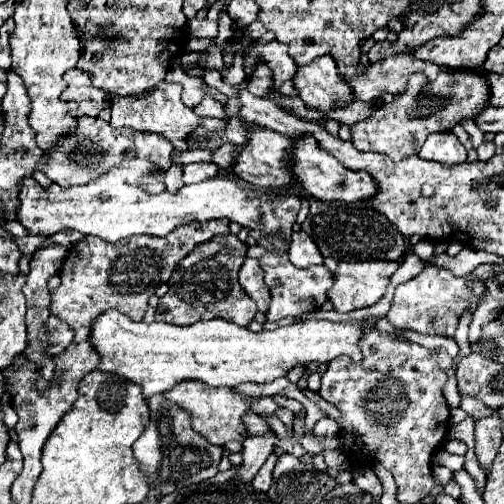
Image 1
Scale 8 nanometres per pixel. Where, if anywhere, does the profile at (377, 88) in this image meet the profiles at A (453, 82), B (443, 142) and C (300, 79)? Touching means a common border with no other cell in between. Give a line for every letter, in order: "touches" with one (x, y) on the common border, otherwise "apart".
A: touches (421, 73)
B: apart
C: touches (347, 84)

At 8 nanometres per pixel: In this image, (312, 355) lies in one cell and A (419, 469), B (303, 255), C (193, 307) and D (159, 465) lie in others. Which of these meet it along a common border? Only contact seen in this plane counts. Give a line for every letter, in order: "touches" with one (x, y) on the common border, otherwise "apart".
A: touches (360, 349)
B: apart
C: touches (201, 320)
D: touches (155, 394)

